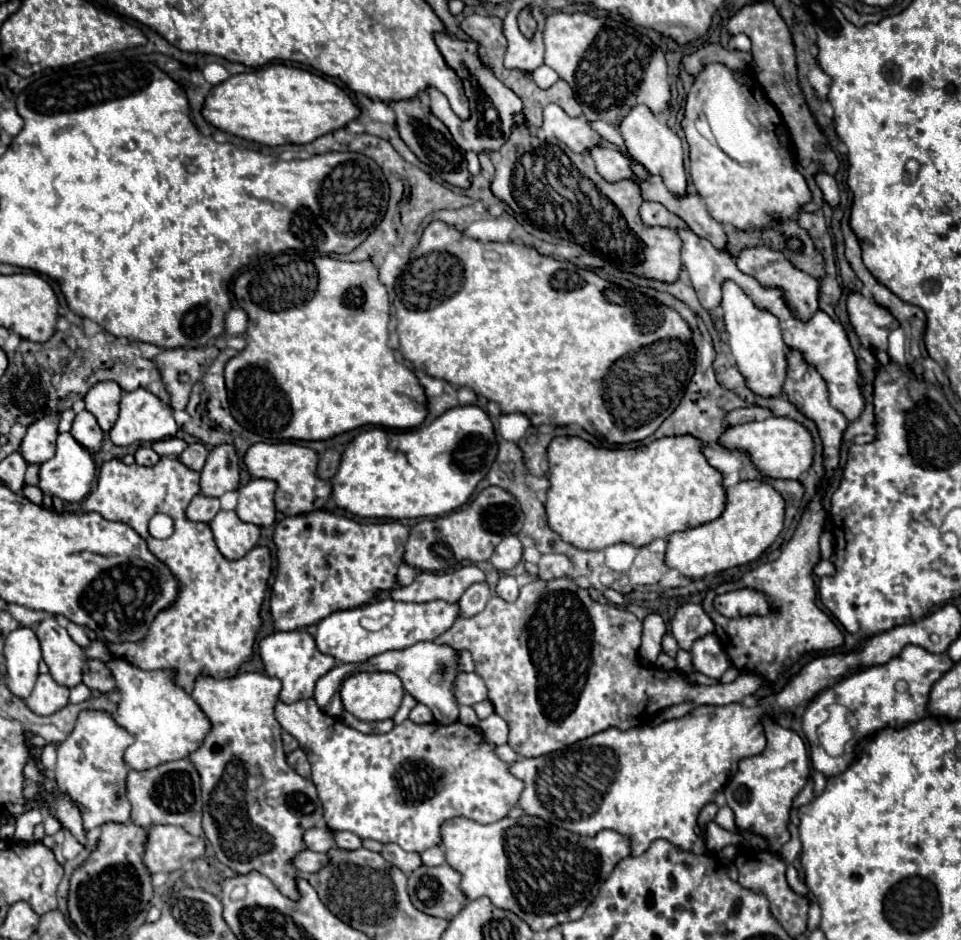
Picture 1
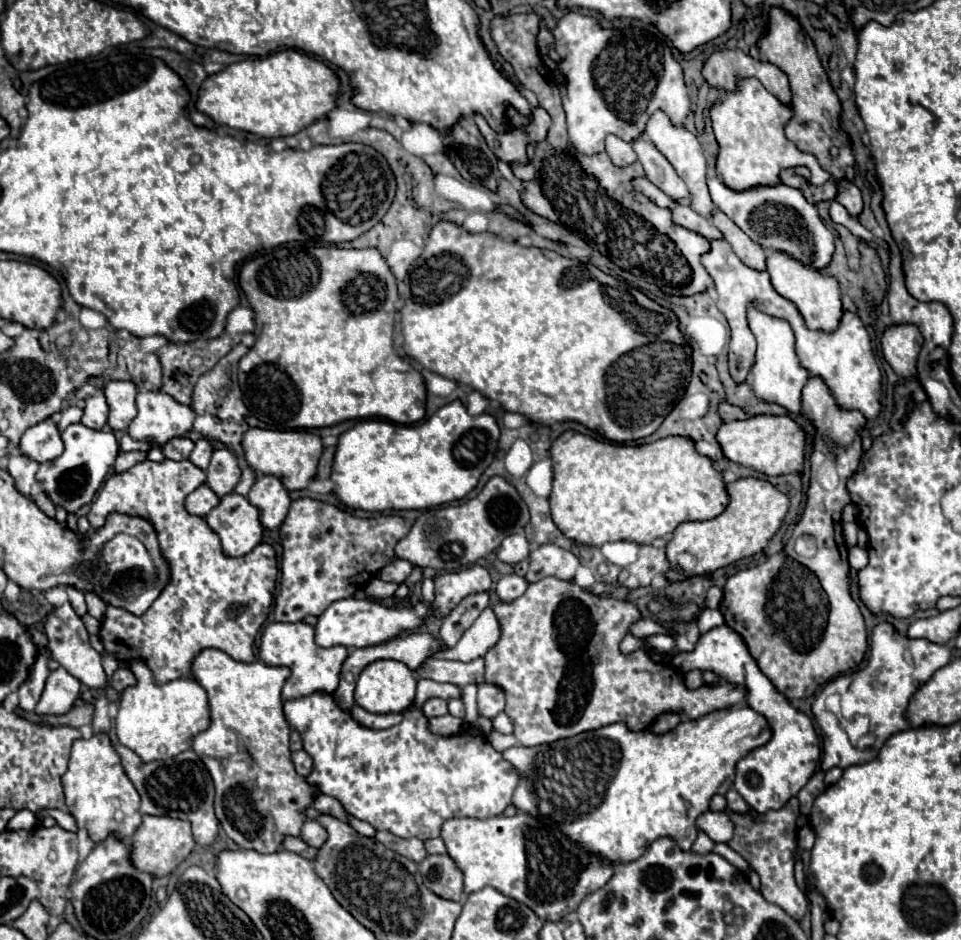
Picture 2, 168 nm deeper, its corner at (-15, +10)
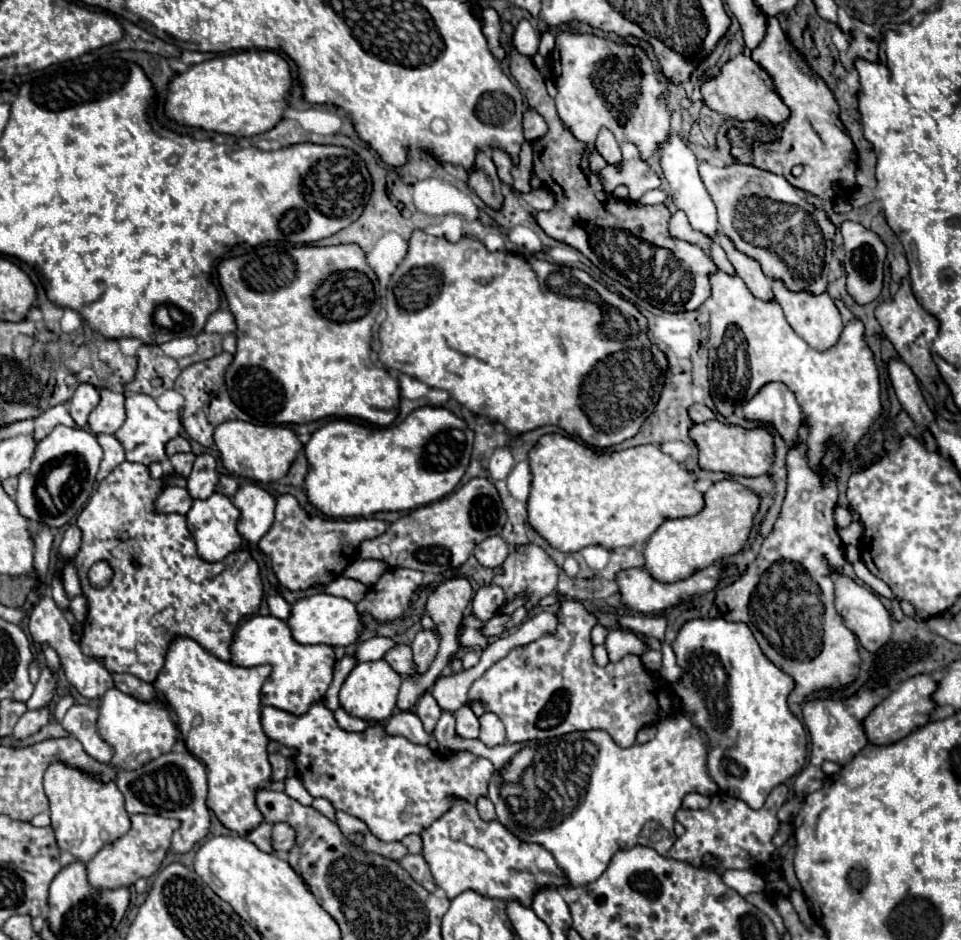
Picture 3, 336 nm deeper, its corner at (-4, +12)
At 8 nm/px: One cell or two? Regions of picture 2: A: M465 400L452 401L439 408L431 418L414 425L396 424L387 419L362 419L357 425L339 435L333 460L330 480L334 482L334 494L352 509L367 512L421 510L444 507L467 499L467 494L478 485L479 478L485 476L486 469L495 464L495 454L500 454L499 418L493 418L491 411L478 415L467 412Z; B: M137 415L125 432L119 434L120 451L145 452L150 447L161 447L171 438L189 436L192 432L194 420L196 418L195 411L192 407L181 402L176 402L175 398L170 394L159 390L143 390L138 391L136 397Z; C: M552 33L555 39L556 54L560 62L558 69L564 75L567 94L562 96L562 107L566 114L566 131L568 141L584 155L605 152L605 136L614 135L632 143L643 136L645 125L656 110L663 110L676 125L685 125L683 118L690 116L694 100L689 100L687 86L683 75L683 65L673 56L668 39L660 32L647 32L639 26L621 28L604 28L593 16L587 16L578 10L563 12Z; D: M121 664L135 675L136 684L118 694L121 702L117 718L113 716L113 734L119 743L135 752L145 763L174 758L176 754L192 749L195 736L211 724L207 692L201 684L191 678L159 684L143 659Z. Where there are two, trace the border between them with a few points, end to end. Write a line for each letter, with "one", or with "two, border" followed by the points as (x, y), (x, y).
A: one
B: two, border (124, 432), (135, 439), (142, 440), (148, 438), (154, 446)
C: one
D: one

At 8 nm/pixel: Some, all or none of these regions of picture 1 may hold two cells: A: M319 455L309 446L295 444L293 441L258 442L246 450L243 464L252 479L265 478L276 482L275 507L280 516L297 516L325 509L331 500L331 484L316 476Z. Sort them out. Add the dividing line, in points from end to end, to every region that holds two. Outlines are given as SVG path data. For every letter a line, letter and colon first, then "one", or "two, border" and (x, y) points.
A: one

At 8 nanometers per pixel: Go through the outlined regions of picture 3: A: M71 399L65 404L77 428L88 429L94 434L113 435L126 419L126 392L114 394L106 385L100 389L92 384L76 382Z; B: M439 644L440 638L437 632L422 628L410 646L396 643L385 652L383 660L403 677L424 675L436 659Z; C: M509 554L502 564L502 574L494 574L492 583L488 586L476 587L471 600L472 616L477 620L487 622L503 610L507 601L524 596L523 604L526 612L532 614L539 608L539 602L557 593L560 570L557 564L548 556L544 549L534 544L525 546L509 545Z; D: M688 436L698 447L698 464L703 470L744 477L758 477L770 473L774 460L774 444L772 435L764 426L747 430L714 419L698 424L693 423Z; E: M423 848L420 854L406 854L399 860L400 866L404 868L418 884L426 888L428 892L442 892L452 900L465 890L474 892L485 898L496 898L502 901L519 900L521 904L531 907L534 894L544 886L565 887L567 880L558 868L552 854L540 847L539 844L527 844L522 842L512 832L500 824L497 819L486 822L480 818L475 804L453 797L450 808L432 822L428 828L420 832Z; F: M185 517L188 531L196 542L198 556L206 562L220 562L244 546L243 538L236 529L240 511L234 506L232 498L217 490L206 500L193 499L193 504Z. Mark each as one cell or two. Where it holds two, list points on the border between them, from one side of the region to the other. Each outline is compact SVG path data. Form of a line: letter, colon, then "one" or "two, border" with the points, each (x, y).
A: two, border (99, 389), (99, 401), (87, 416), (88, 428)
B: two, border (410, 646), (412, 660), (413, 674)
C: two, border (491, 584), (494, 583), (503, 591), (506, 601)
D: one
E: two, border (421, 853), (429, 872), (438, 890)
F: one

